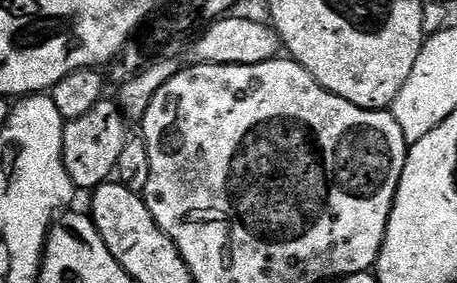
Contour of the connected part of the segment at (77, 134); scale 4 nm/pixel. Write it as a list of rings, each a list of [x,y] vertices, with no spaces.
[[[114,101],[97,103],[84,117],[65,124],[62,146],[64,169],[68,169],[68,177],[72,177],[79,192],[93,192],[95,187],[107,182],[117,172],[120,153],[128,142],[126,126],[128,120]]]

